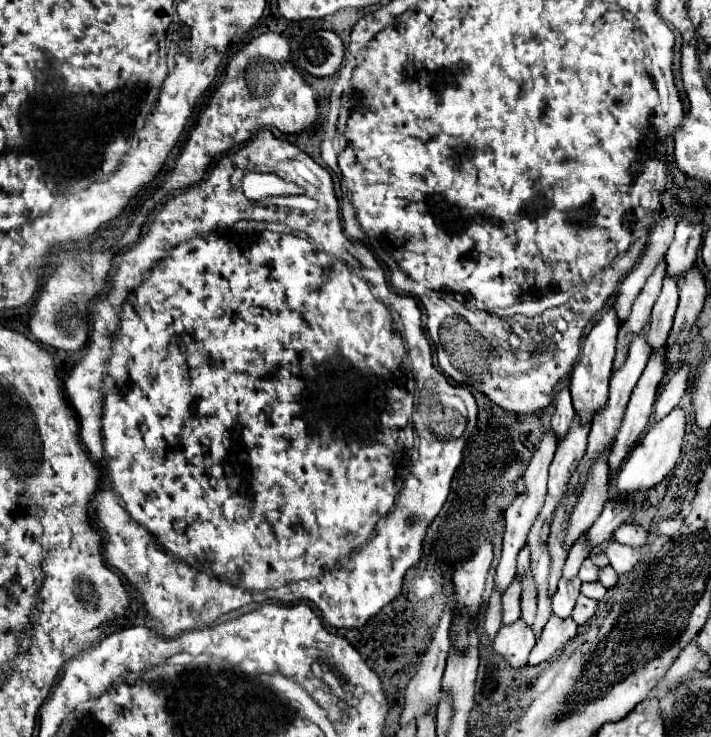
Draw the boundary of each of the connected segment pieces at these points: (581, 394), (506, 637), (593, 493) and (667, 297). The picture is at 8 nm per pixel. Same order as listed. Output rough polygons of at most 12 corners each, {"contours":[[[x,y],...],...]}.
{"contours":[[[607,309],[569,385],[577,417],[607,403],[619,321]],[[525,621],[501,625],[493,649],[513,669],[527,665],[535,635]],[[607,453],[595,461],[569,517],[565,549],[609,499]],[[675,279],[663,281],[647,339],[651,353],[665,347],[677,301]]]}

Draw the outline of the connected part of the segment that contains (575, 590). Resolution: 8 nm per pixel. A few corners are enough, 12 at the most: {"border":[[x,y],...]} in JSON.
{"border":[[559,579],[553,595],[553,613],[569,617],[579,597],[581,581]]}

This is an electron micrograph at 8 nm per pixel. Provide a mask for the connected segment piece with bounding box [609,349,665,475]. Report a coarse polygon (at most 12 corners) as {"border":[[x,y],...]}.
{"border":[[665,349],[631,393],[609,453],[611,475],[645,431],[665,375]]}

